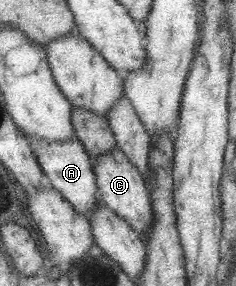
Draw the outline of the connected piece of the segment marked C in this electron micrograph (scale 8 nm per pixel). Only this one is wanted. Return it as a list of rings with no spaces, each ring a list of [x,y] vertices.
[[[112,149],[108,153],[97,155],[92,161],[92,166],[95,171],[96,185],[99,187],[98,198],[101,203],[122,219],[127,220],[137,232],[146,233],[153,220],[151,199],[148,185],[135,164],[122,151]]]

